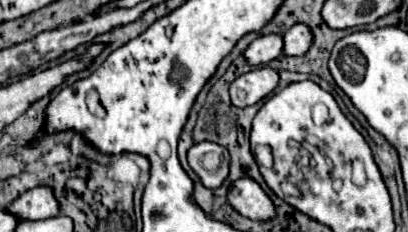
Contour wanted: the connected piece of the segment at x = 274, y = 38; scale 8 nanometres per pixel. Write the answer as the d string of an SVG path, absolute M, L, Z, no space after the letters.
M267 34L255 38L243 52L249 66L261 66L283 54L283 38L279 34Z

